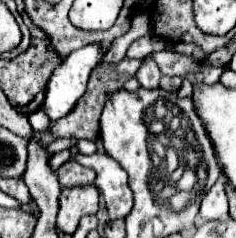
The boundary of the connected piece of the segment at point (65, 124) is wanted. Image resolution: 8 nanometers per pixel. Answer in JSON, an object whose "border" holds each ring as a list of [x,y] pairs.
{"border":[[[122,59],[120,63],[100,63],[92,75],[90,75],[90,81],[88,81],[88,89],[84,93],[84,97],[74,105],[74,109],[58,119],[58,121],[52,121],[48,131],[52,135],[56,135],[58,139],[64,139],[64,137],[74,137],[74,139],[90,139],[90,141],[96,141],[98,139],[98,119],[100,119],[100,113],[102,113],[102,107],[104,103],[114,95],[114,91],[120,91],[122,85],[134,77],[134,73],[138,71],[138,67],[142,65],[144,59]]]}

